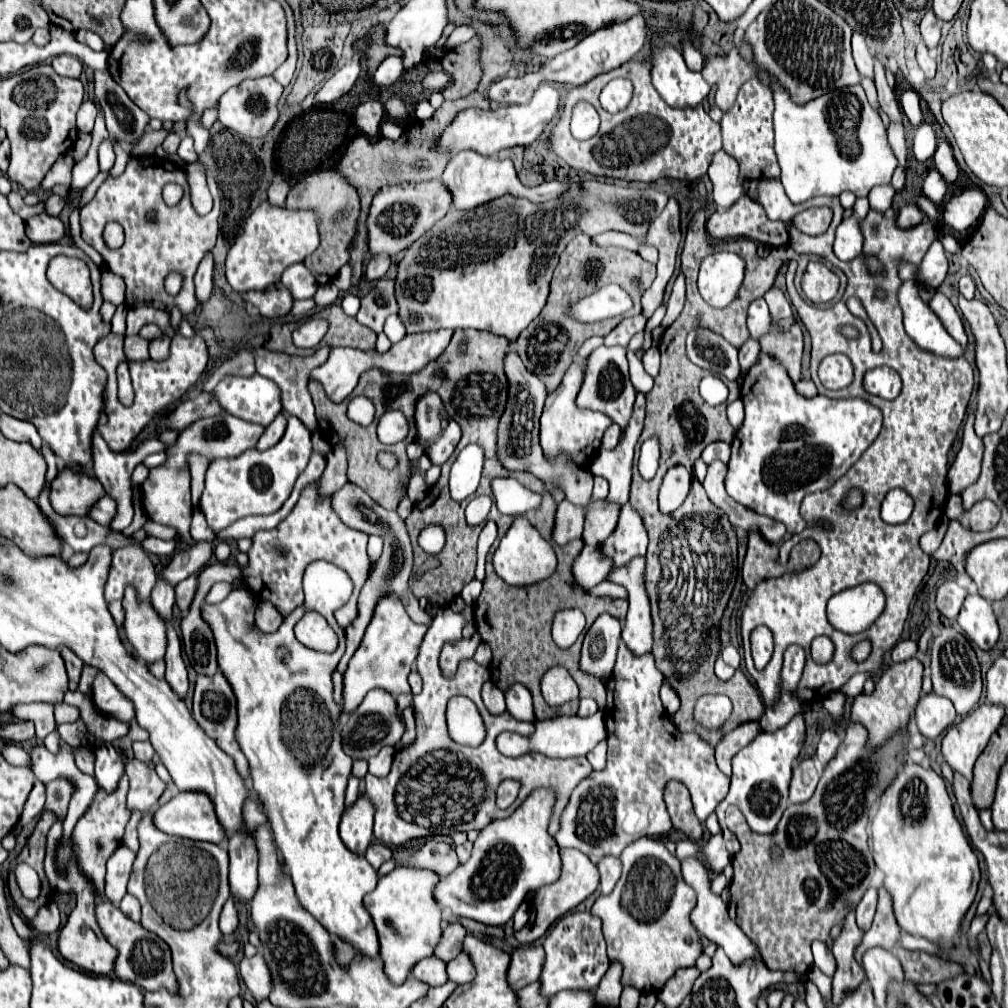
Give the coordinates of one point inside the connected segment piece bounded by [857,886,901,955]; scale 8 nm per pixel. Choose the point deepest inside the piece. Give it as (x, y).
(884, 932)

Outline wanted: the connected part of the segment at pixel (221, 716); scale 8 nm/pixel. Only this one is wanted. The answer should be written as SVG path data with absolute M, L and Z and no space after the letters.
M217 671L213 677L207 677L207 675L199 675L197 677L197 685L195 685L195 697L193 697L193 717L195 721L201 725L203 731L207 731L207 735L211 739L215 739L215 743L225 749L235 765L237 765L237 771L239 775L247 781L247 787L251 787L251 775L249 775L249 765L247 765L247 759L245 755L241 753L237 741L235 741L235 727L237 727L237 699L235 699L235 693L229 685L229 681L225 679L225 675L221 671Z

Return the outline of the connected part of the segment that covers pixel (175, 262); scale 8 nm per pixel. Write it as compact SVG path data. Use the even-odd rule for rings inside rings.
M129 157L125 171L119 177L109 177L97 189L95 197L81 209L81 227L83 227L85 243L89 243L91 247L99 251L109 271L125 279L127 307L155 303L155 309L171 313L171 309L177 305L179 311L187 315L197 309L195 285L193 285L193 275L197 271L197 265L201 263L205 253L209 253L215 247L220 234L221 195L219 195L217 181L208 176L207 182L213 198L213 209L207 215L197 215L197 211L191 205L191 199L181 199L181 203L175 207L165 205L161 197L161 189L169 181L183 185L185 193L189 193L187 173L181 165L175 165L169 159L157 159L157 157ZM149 211L155 213L153 219L149 219ZM107 221L117 221L125 229L125 245L121 249L113 251L105 247L101 235ZM173 269L177 269L185 277L183 289L179 291L177 297L171 297L163 285L165 275Z

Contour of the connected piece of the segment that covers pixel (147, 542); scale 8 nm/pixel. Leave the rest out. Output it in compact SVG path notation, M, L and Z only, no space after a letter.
M145 537L141 543L153 555L169 555L175 549L175 539L173 541L163 541L163 539L157 539L157 537Z

